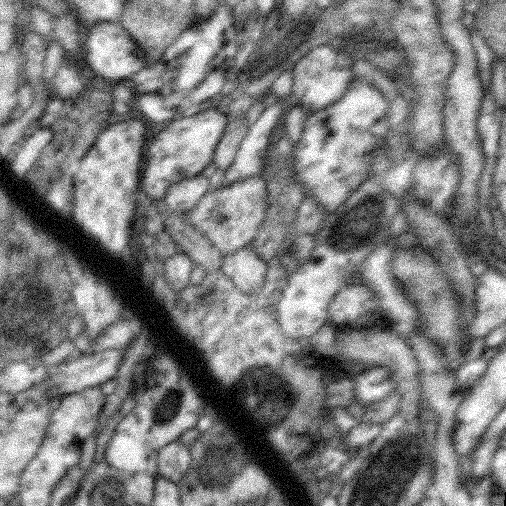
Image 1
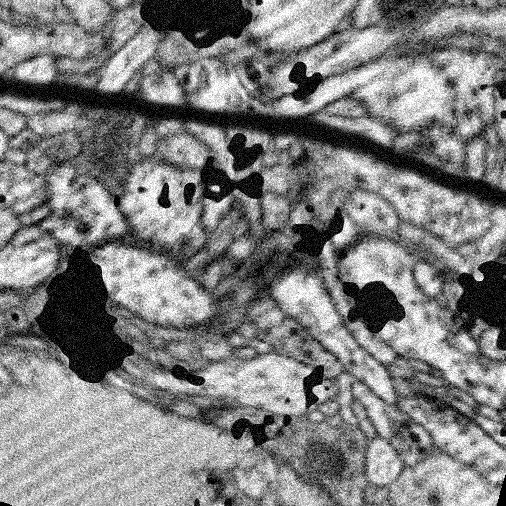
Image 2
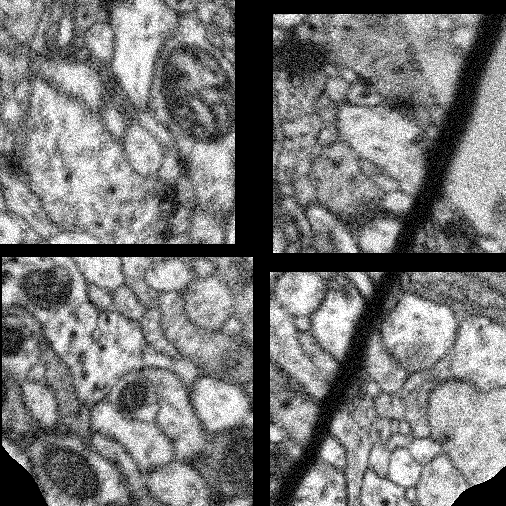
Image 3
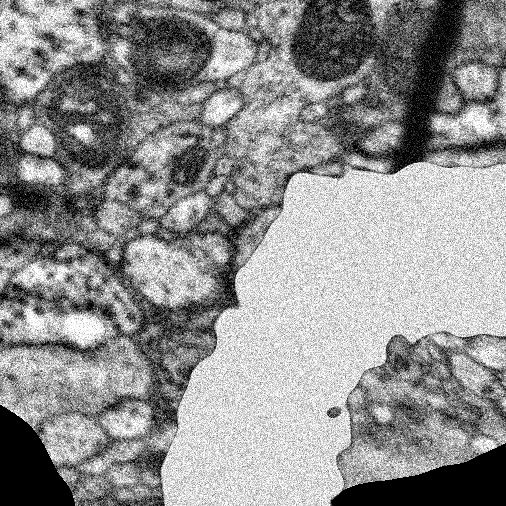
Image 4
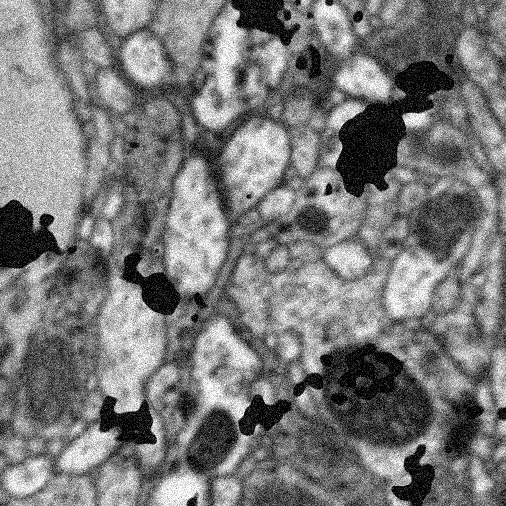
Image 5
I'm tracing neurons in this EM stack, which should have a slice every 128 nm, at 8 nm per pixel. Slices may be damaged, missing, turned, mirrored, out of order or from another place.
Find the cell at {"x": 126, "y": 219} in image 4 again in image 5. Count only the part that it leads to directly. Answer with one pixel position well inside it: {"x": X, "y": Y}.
{"x": 305, "y": 143}

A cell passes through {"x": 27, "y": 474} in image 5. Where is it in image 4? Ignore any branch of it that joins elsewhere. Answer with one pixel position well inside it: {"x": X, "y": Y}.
{"x": 474, "y": 377}

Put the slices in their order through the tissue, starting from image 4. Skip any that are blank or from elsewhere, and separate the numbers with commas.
4, 5, 1, 2, 3

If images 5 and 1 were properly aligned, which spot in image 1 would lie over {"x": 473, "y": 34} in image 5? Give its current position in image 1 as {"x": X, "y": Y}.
{"x": 456, "y": 28}

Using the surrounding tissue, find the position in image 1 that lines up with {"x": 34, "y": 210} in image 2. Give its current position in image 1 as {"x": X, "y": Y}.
{"x": 180, "y": 48}

